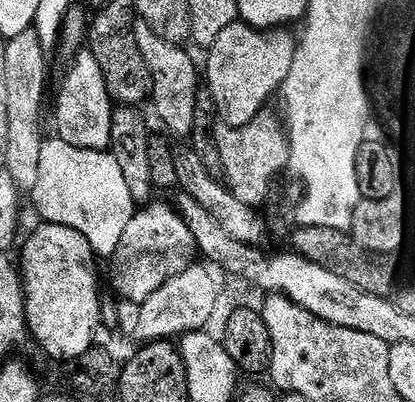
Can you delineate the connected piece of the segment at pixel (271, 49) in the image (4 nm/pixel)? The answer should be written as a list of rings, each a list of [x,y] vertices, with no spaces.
[[[241,20],[225,28],[216,38],[207,53],[204,82],[229,127],[248,125],[261,114],[268,98],[283,86],[292,68],[297,45],[297,39],[287,29],[259,30]]]

